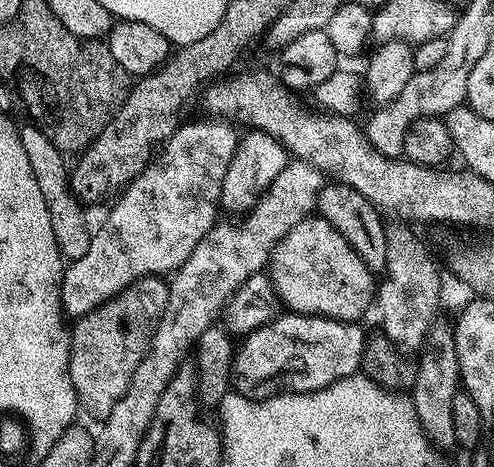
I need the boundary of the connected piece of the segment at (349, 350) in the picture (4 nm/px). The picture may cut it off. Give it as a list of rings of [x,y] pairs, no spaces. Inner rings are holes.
[[[282,314],[260,329],[248,333],[237,344],[234,363],[230,366],[232,387],[237,394],[247,395],[250,399],[266,399],[270,395],[287,391],[319,391],[338,379],[355,374],[361,368],[367,336],[362,335],[357,322],[341,323],[339,319],[325,319],[323,315]]]

